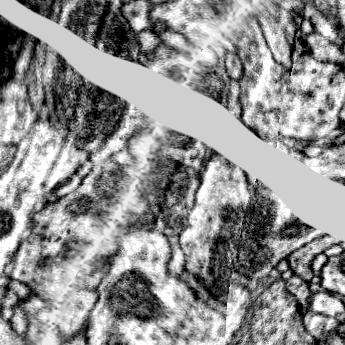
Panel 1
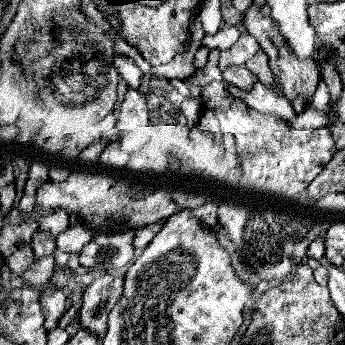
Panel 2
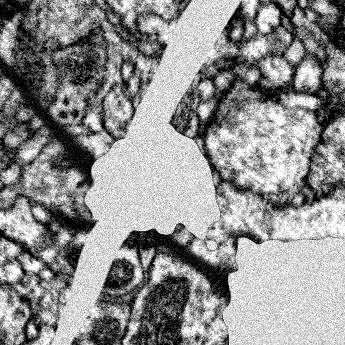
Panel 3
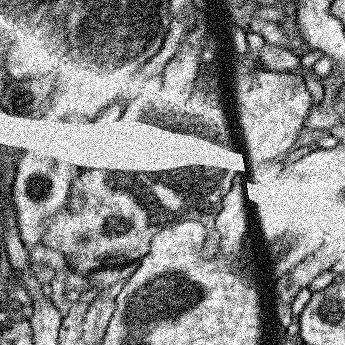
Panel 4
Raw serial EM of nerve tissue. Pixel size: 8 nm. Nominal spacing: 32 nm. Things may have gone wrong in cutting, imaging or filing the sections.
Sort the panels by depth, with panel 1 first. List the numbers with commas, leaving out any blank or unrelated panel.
1, 4, 2, 3

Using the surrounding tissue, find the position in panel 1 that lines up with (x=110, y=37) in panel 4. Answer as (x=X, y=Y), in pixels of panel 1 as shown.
(x=79, y=110)

